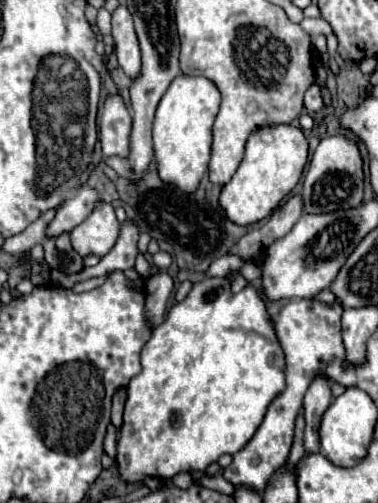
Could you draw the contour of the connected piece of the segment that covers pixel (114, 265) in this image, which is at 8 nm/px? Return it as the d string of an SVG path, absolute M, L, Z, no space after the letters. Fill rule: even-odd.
M125 219L125 223L121 225L121 235L115 243L115 247L101 257L101 261L95 267L85 267L81 273L57 273L59 275L59 285L63 287L75 287L81 281L91 279L91 275L101 275L101 273L109 273L115 269L127 271L135 265L135 257L137 257L137 239L139 239L139 229L133 223L133 219Z

